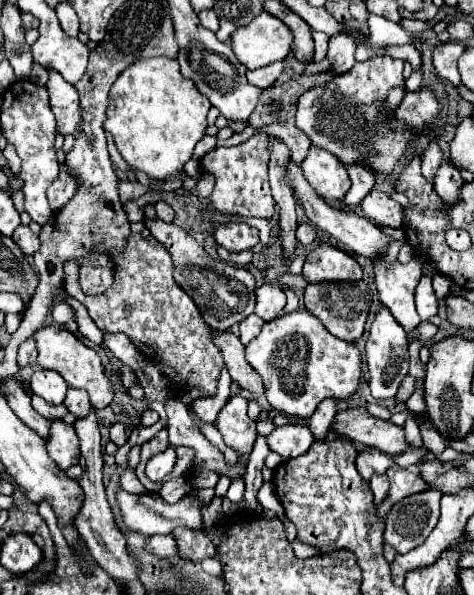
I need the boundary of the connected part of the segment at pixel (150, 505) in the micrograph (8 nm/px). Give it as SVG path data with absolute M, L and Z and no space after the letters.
M202 488L196 492L188 492L182 500L168 504L162 498L152 498L152 496L136 496L136 494L128 494L124 490L118 490L116 500L120 504L124 522L130 530L142 532L146 536L154 536L154 534L170 534L174 528L178 526L188 526L188 528L202 528L202 508L210 504L210 500L214 498L214 490L210 488Z

